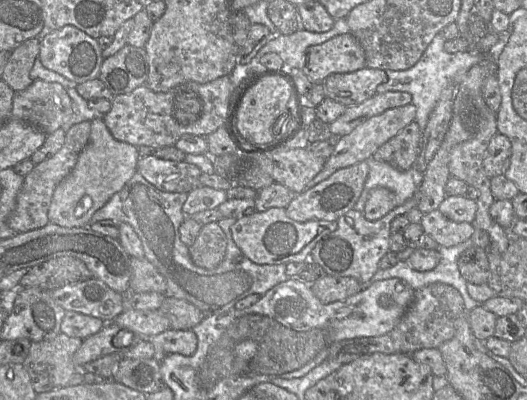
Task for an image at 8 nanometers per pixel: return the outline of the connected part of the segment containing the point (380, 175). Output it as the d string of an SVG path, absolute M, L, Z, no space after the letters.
M372 157L365 161L369 171L363 191L354 206L356 210L363 213L369 191L377 187L391 190L397 198L397 206L415 196L423 176L415 168L415 164L408 170L398 170L386 162L376 161Z

